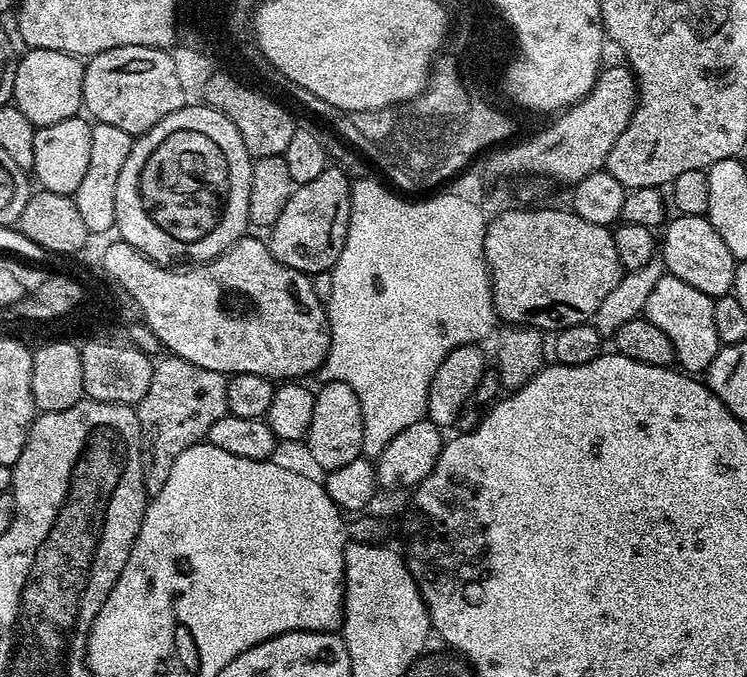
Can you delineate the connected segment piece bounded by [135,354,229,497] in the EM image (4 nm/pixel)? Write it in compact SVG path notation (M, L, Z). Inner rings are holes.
M168 354L164 357L165 360L160 358L153 363L150 390L146 390L146 398L135 405L142 444L146 449L144 490L149 497L162 490L170 466L174 466L174 458L178 458L182 450L201 443L210 426L214 426L218 418L229 415L226 402L229 377L225 373L194 366L181 356Z

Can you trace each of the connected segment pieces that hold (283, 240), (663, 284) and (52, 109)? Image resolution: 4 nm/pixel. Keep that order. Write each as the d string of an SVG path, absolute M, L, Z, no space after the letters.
M336 166L322 170L314 182L295 185L290 194L290 202L286 202L282 214L278 214L278 222L271 226L272 237L266 240L273 258L299 272L331 273L346 242L351 197L352 180Z
M667 274L658 278L650 298L646 298L643 315L650 322L654 322L654 326L658 326L658 330L662 330L666 338L670 338L674 346L676 364L688 372L707 373L710 362L714 362L722 346L718 330L714 327L712 302L713 297L702 294L702 290L694 290L694 286L686 286L682 278L674 278Z
M29 48L17 59L12 100L37 128L77 115L84 102L85 61L62 50Z

